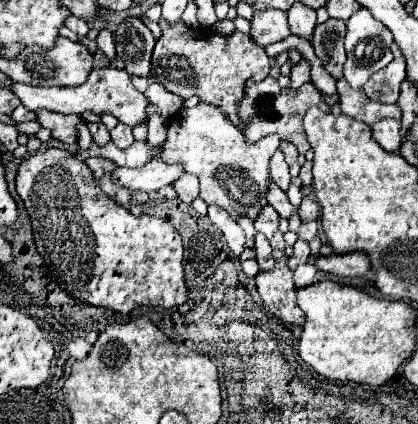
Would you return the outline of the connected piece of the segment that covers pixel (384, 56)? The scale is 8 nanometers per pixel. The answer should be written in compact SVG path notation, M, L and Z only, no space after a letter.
M361 7L357 13L351 15L351 19L347 21L347 35L345 35L347 61L343 65L343 77L353 89L361 89L367 83L367 77L371 77L371 73L377 73L379 69L383 69L393 61L391 43L393 43L391 31L383 23L379 23L369 9Z

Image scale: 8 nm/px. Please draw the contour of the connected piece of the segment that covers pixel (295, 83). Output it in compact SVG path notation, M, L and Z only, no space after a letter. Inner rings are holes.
M303 58L293 67L293 71L291 71L291 87L297 89L297 87L301 87L303 83L307 83L309 73L311 73L311 65L309 65L307 59Z

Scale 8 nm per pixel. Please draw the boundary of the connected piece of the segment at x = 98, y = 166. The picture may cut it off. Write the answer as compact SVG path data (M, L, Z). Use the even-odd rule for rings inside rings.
M87 157L85 163L91 167L93 177L95 177L97 181L99 181L103 175L111 175L111 173L117 169L117 165L111 165L111 161L107 161L107 159L103 159L103 157Z

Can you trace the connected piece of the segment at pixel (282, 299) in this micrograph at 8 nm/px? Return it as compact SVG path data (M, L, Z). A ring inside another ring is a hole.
M273 251L275 269L259 273L255 277L261 301L269 313L279 317L285 323L301 325L303 311L295 305L297 287L293 283L293 273L287 269L287 255L283 251Z

